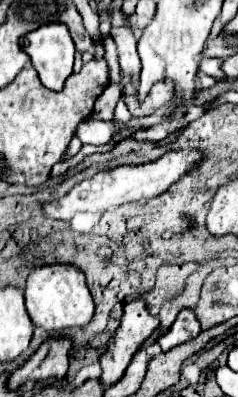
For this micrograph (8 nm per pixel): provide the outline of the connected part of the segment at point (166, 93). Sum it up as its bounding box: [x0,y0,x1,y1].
[124,80,174,118]

